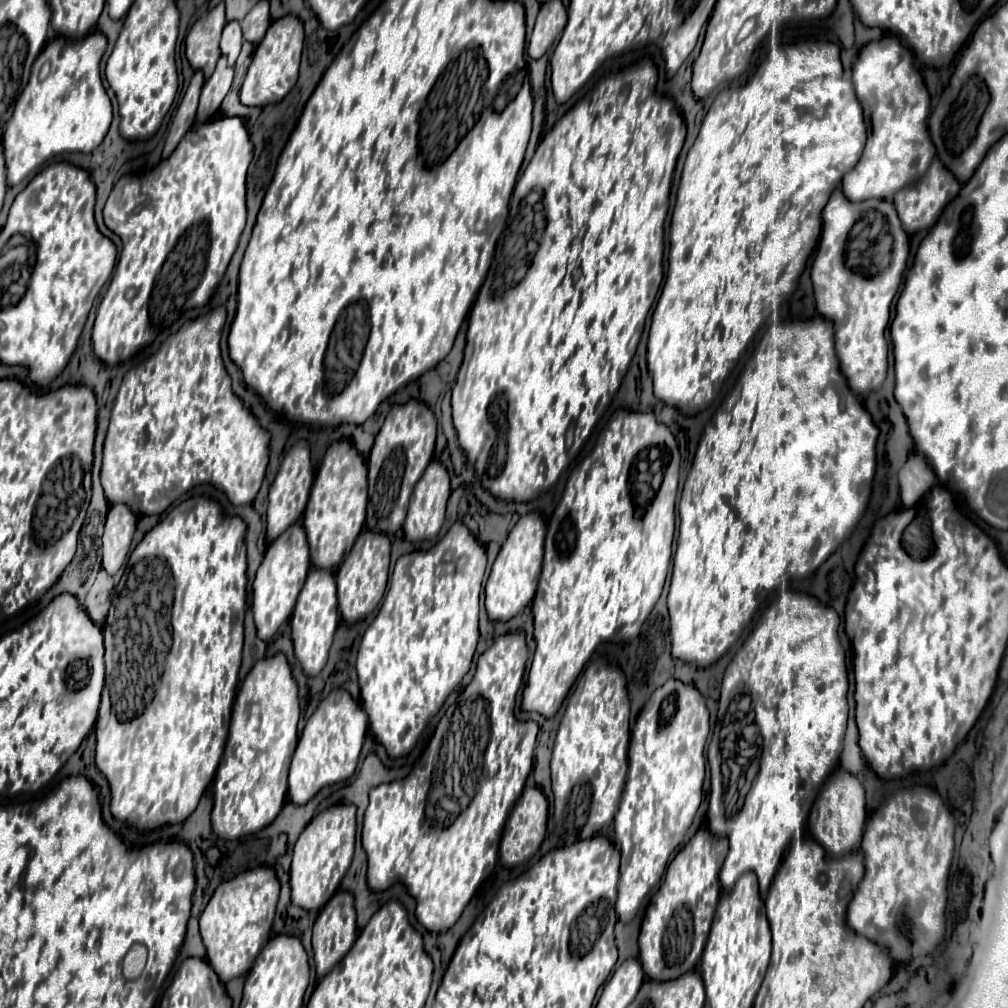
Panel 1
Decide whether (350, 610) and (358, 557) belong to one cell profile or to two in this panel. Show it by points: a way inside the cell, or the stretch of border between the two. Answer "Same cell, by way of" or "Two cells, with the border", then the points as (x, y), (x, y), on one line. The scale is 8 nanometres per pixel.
Same cell, by way of (347, 609)

